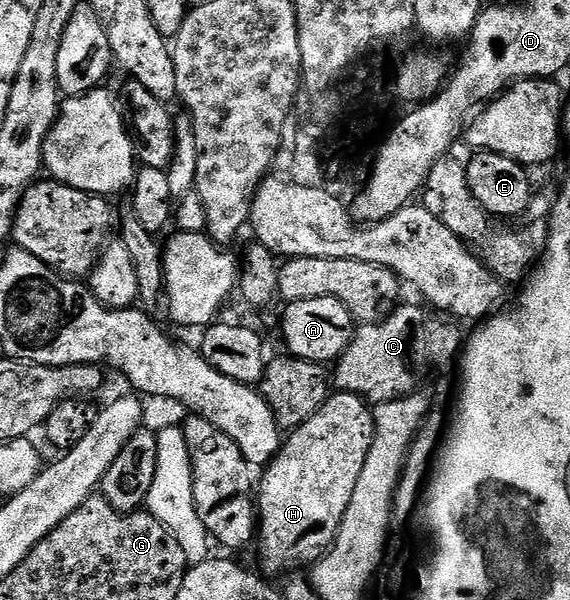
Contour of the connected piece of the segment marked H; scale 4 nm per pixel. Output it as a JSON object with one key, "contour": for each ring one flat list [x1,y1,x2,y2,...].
{"contour":[[331,393,326,403,304,424,295,426,283,441,281,450,261,471,256,486,258,508,258,532,256,547,262,557,265,573,278,574,281,570,298,572,301,566,310,568,325,556,340,528,341,520,352,501,352,494,359,483,360,472,372,445,374,411,360,396,355,394]]}

